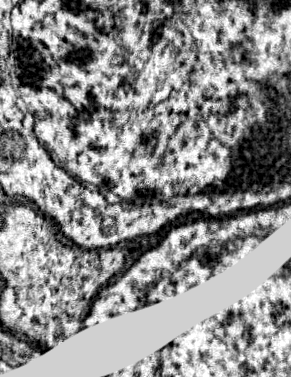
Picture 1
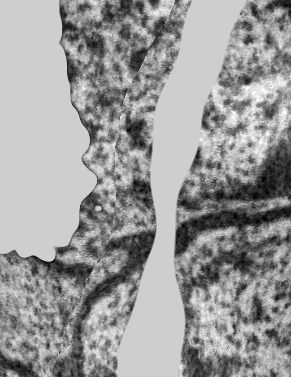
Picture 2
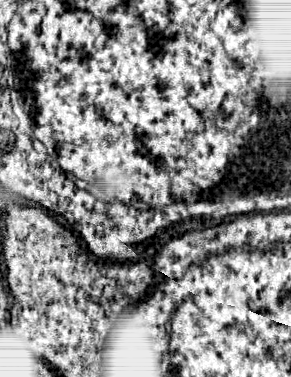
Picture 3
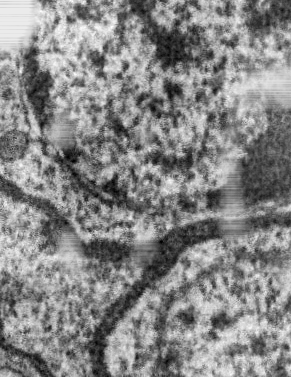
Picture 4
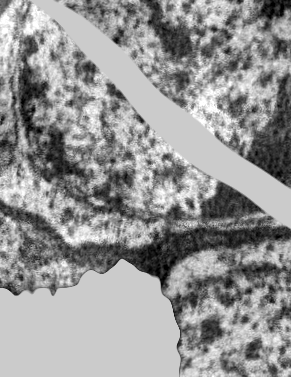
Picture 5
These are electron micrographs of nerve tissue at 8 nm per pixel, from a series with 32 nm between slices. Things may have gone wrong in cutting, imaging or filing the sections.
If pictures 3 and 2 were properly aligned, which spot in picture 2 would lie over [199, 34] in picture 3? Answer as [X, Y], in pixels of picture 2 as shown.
[245, 30]

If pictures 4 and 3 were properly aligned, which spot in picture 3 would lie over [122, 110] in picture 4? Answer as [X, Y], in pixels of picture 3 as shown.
[111, 105]

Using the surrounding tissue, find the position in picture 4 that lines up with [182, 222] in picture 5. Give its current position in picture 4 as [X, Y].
[189, 214]

